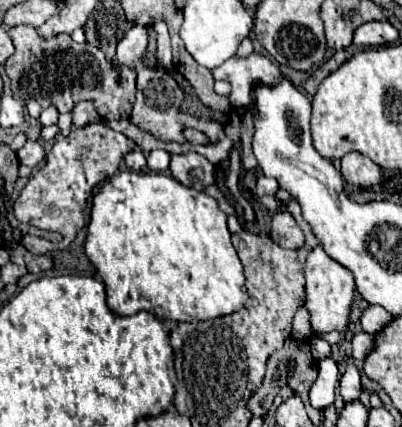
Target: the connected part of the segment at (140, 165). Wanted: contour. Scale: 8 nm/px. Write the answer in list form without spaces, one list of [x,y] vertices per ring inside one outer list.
[[[133,148],[129,154],[125,154],[125,164],[131,170],[143,170],[145,168],[145,156],[139,148]]]

